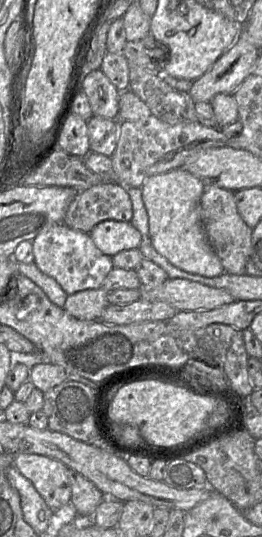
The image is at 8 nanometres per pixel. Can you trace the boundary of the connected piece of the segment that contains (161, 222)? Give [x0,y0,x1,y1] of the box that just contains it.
[140,168,224,277]

